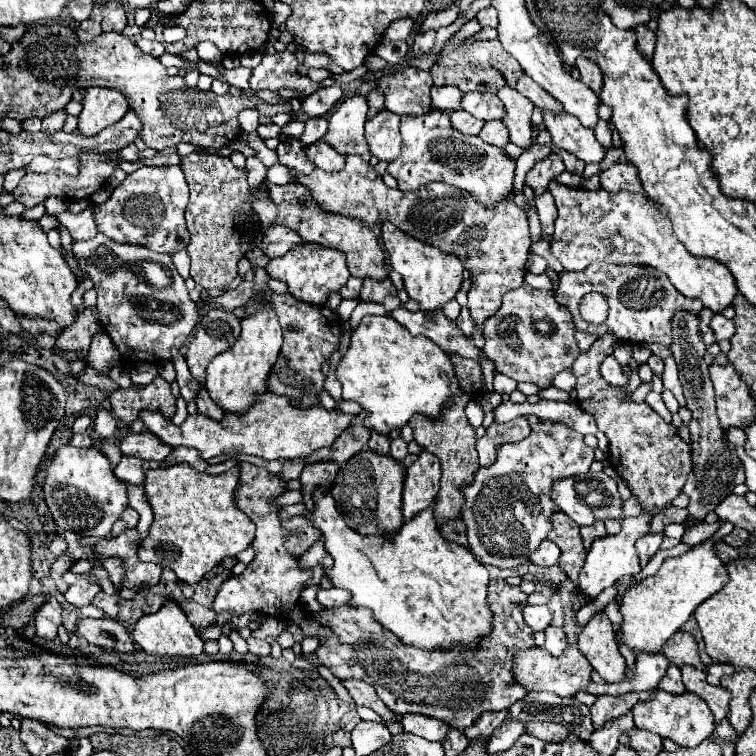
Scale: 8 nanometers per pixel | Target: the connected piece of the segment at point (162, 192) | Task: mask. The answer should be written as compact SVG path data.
M142 166L128 174L104 204L94 206L98 232L114 242L138 244L154 252L176 254L188 244L184 208L188 204L188 184L180 166Z

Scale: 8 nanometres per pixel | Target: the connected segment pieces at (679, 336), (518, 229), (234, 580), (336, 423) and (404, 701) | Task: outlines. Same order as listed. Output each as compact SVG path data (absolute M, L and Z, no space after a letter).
M678 310L672 318L672 344L670 350L676 358L678 364L678 376L684 386L684 398L686 406L692 410L692 422L688 424L690 428L690 438L692 438L692 472L682 488L682 492L690 498L688 504L688 518L684 520L684 528L692 528L696 522L702 522L708 512L724 500L724 496L732 494L732 488L736 484L744 482L744 466L736 454L724 448L722 436L724 430L718 424L716 416L716 404L714 404L714 386L710 380L708 364L704 362L706 354L706 344L702 342L700 336L700 316L688 310Z
M346 156L346 166L340 172L324 172L320 168L314 168L312 176L304 176L302 184L306 184L312 190L314 200L318 202L318 206L326 212L334 212L334 214L342 214L342 216L350 216L350 218L358 218L362 222L366 222L368 226L374 224L382 224L382 222L392 222L396 224L400 230L404 230L410 236L416 236L422 242L428 242L436 248L440 248L442 252L454 254L462 260L464 268L470 272L470 280L472 280L472 288L468 292L468 310L472 320L478 324L476 332L474 332L474 346L482 348L484 346L484 338L482 338L482 322L486 318L490 318L498 308L500 308L500 300L506 292L518 288L524 284L524 274L526 274L526 260L530 254L530 232L528 232L528 218L526 214L514 204L514 200L504 200L500 204L496 204L494 208L484 208L480 204L474 202L474 198L468 192L462 192L458 188L452 188L448 184L442 182L434 182L428 184L424 188L420 188L418 192L398 192L396 188L388 188L382 182L382 176L378 176L374 172L374 168L364 162L360 156Z
M246 462L240 464L240 490L236 492L236 500L238 508L256 524L256 538L254 538L256 556L240 576L232 576L222 584L214 600L216 612L228 610L234 616L244 612L260 612L268 616L272 610L268 604L298 604L300 590L310 578L310 574L300 570L298 560L286 552L284 548L286 532L280 526L278 508L270 504L276 496L284 492L284 486L286 484L276 474L270 474L266 468L256 468Z
M264 392L256 396L256 404L244 412L244 416L228 416L224 414L224 420L212 420L200 412L188 414L188 418L182 422L182 426L176 426L172 420L162 416L162 412L142 412L142 420L146 428L162 438L166 444L172 446L188 446L196 448L206 460L214 458L218 454L254 454L264 460L278 460L278 458L298 458L298 456L310 456L314 450L322 446L330 446L336 436L352 424L354 416L346 416L340 410L324 410L322 406L316 408L292 408L286 396L274 396L270 392Z
M490 580L488 602L492 610L492 636L480 648L452 648L452 652L424 652L400 644L392 632L372 620L368 608L338 606L322 610L318 616L294 606L288 618L300 624L306 636L318 636L318 660L332 670L340 680L358 678L374 686L378 698L398 716L416 712L438 718L454 728L468 728L486 710L504 710L518 702L526 688L512 676L512 652L532 648L532 630L522 618L526 594L518 586L508 586L504 580Z

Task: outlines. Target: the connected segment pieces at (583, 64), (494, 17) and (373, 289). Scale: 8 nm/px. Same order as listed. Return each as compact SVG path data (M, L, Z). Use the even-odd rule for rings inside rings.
M578 58L578 60L576 60L576 68L578 68L578 72L580 72L580 80L584 80L584 84L588 84L588 86L592 86L596 92L600 92L600 90L598 90L598 88L602 88L602 80L598 80L598 78L602 78L600 68L598 68L594 62L586 60L586 58Z
M492 6L480 10L480 12L476 14L476 20L478 20L478 24L480 24L482 28L486 28L486 26L496 28L496 26L498 26L498 14L496 14L496 10L494 10Z
M388 276L384 280L364 280L360 298L372 300L372 302L382 302L386 306L388 314L400 306L400 300L396 296L396 288Z

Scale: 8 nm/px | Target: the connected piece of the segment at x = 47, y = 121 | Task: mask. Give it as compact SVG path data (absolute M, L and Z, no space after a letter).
M60 110L60 112L50 112L44 120L42 120L42 132L56 132L56 130L62 130L64 122L66 122L66 110Z

